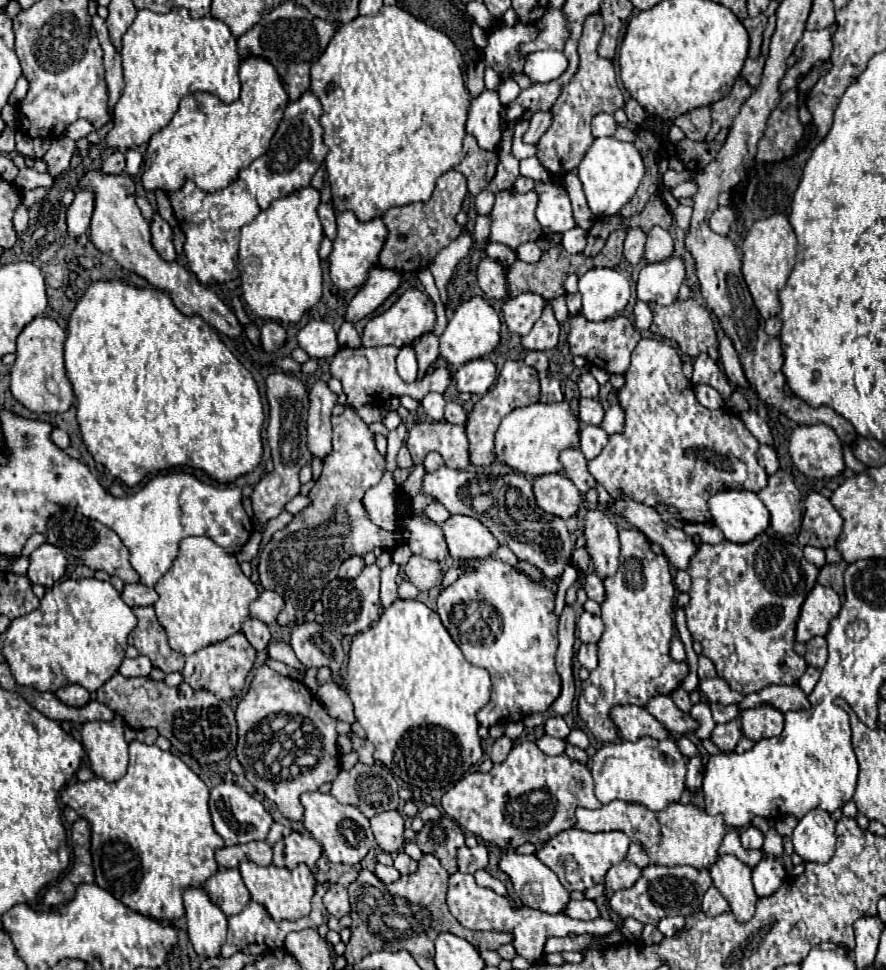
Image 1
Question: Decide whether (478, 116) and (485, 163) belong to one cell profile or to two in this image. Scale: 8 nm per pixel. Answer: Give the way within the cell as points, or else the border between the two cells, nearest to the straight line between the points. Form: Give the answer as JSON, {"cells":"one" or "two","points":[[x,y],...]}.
{"cells":"two","points":[[466,134],[472,134],[477,139],[478,145],[483,150],[497,151]]}

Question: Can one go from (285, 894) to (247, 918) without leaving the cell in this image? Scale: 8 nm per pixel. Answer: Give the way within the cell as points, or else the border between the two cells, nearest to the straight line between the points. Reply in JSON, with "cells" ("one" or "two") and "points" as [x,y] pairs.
{"cells":"two","points":[[251,899],[261,902],[267,908],[267,912],[271,914],[271,918],[278,921],[295,921],[311,913],[312,899],[318,883]]}

